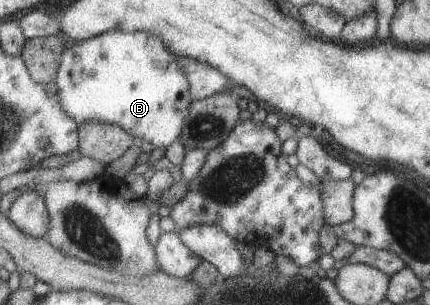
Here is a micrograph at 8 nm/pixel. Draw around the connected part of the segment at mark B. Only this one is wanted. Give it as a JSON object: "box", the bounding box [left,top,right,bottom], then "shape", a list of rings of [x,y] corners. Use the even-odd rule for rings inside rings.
{"box":[57,29,194,148],"shape":[[[117,29],[86,41],[78,41],[67,50],[57,82],[61,87],[66,109],[80,125],[89,121],[121,125],[132,135],[147,140],[156,148],[167,148],[181,137],[186,118],[189,116],[190,105],[194,101],[190,97],[190,83],[178,65],[178,58],[166,49],[156,35]]]}

